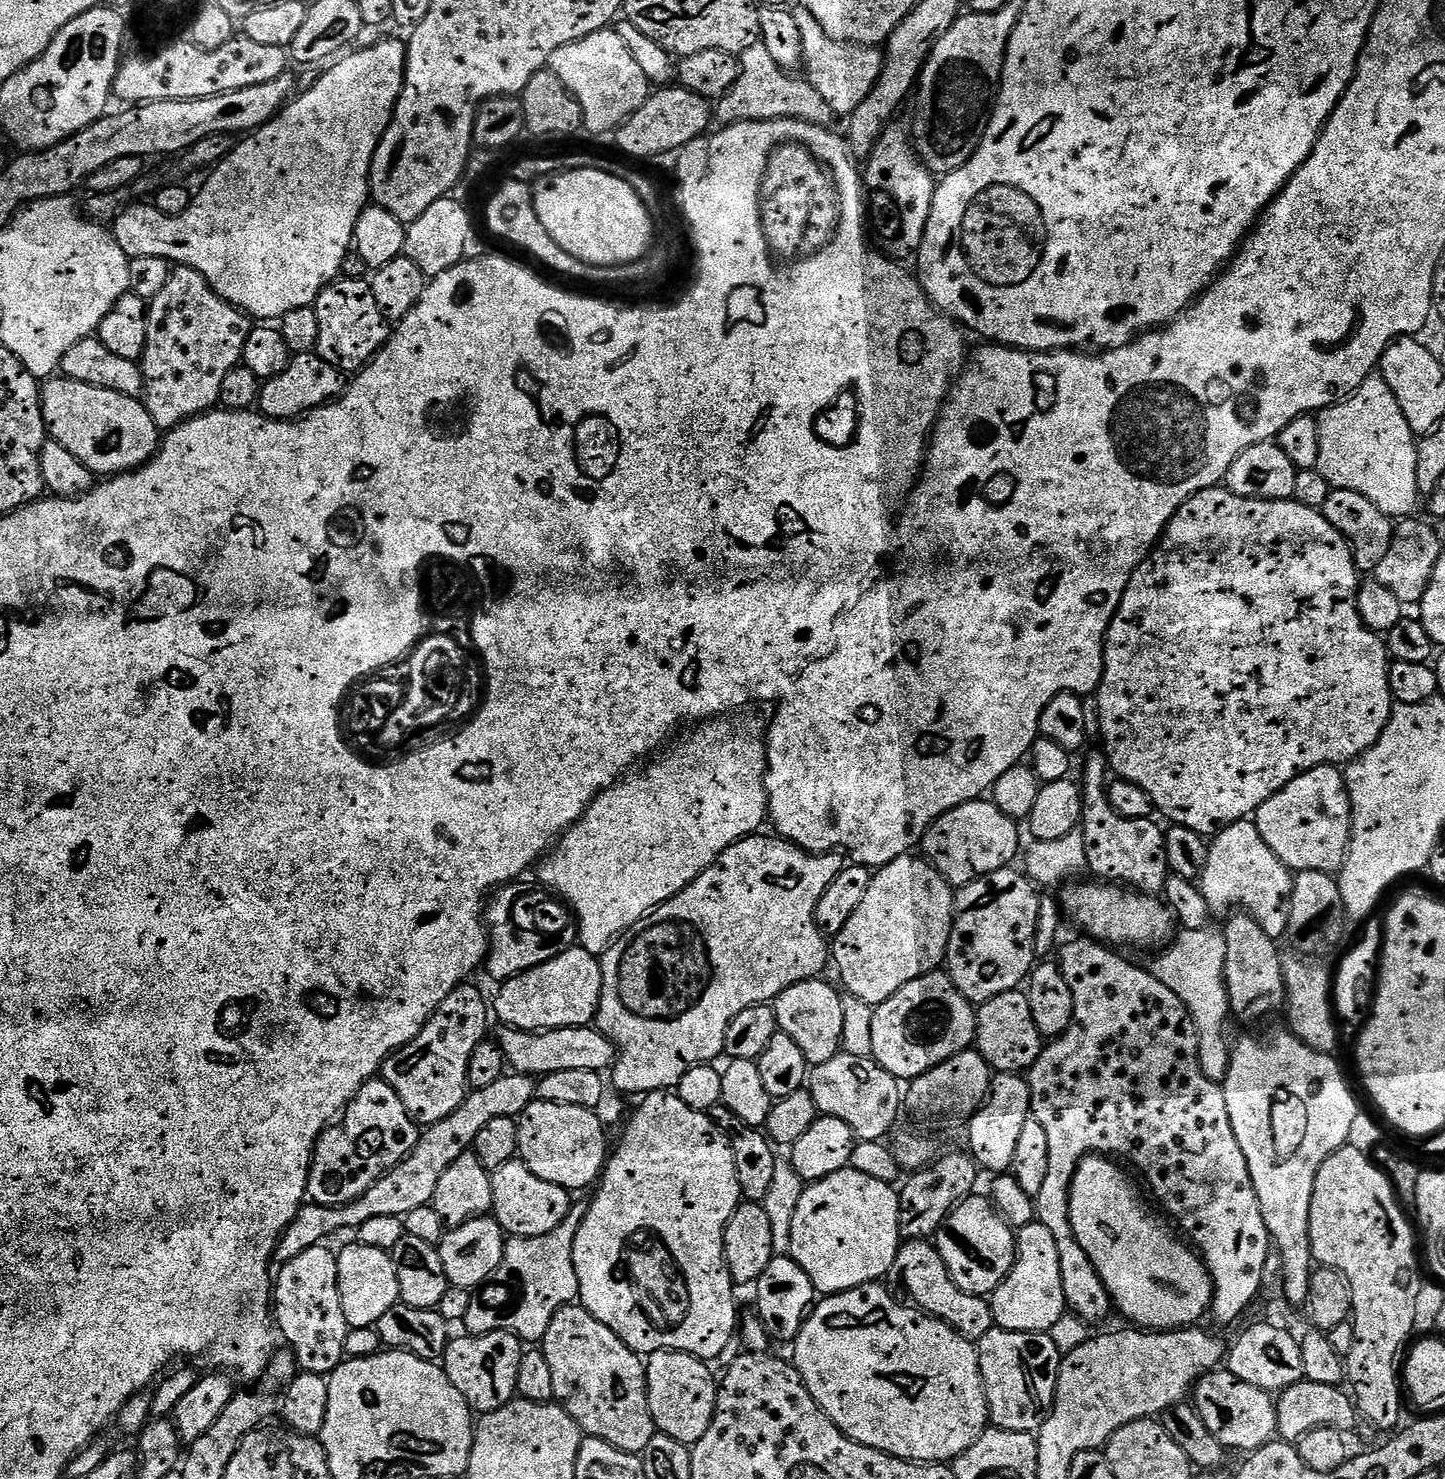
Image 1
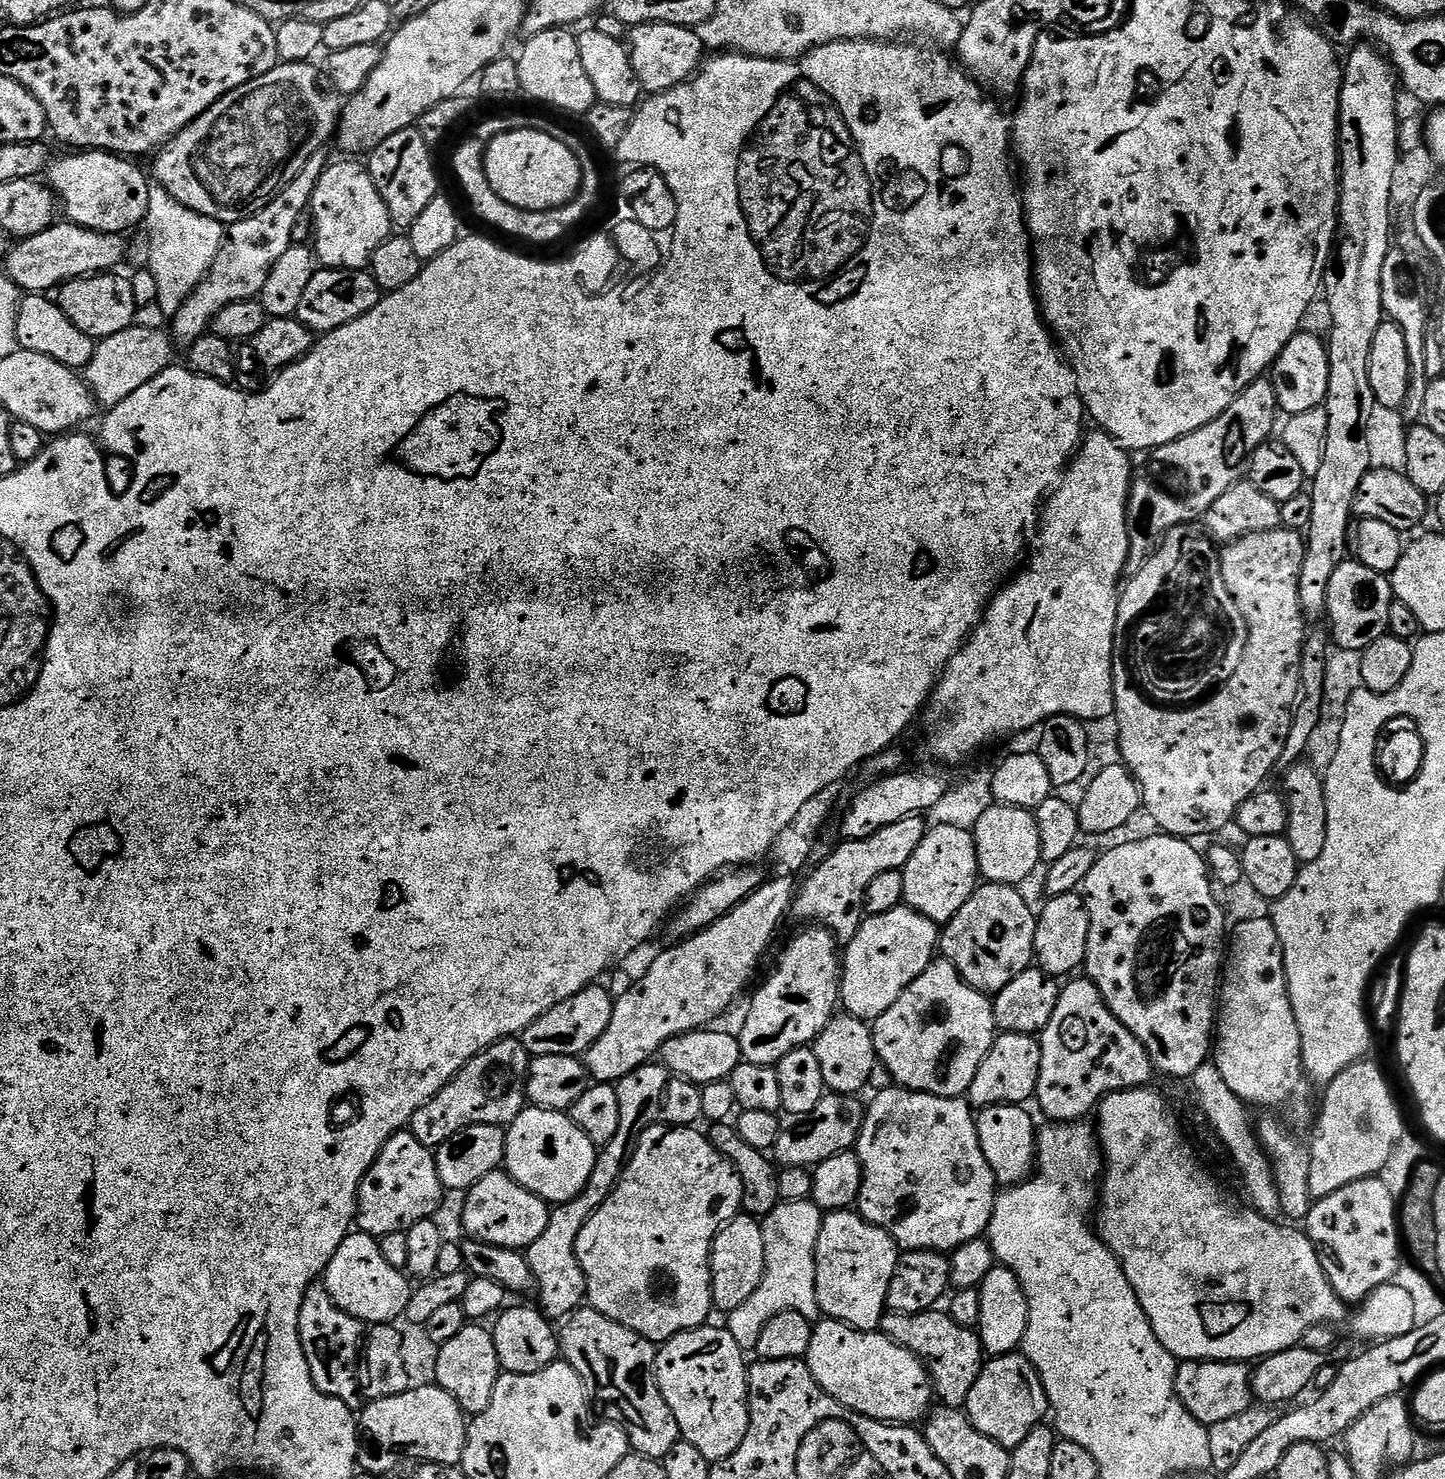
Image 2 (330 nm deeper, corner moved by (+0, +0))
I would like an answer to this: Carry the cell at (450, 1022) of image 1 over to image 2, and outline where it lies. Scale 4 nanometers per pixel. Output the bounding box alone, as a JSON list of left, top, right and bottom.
[410,1038,529,1150]

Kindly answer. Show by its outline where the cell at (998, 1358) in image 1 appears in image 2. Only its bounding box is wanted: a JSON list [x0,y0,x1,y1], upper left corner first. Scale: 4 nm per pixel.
[966,1351,1049,1450]

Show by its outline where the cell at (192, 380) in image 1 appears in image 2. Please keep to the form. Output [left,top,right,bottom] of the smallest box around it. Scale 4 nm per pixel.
[170,154,326,350]

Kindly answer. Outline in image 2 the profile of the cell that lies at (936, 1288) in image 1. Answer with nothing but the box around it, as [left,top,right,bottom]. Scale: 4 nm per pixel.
[879,1310,986,1410]

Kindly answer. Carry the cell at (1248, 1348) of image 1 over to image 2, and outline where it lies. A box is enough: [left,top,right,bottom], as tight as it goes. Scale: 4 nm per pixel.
[1176,1360,1254,1426]

